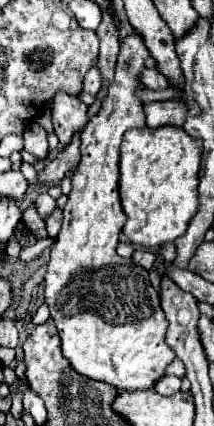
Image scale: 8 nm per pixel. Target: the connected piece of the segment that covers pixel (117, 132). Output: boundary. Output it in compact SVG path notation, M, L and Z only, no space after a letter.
M131 34L121 42L115 80L109 86L103 108L81 132L81 162L71 178L73 190L65 204L63 226L55 246L51 248L51 260L45 272L45 304L49 306L51 318L55 320L61 336L63 356L81 376L107 382L117 390L147 390L155 386L155 382L163 376L165 366L175 358L173 350L165 344L167 320L159 306L159 296L149 282L149 272L115 252L125 222L125 212L119 202L119 146L129 128L145 126L143 104L135 98L135 90L141 88L139 74L145 58L149 56L151 54L139 34Z

